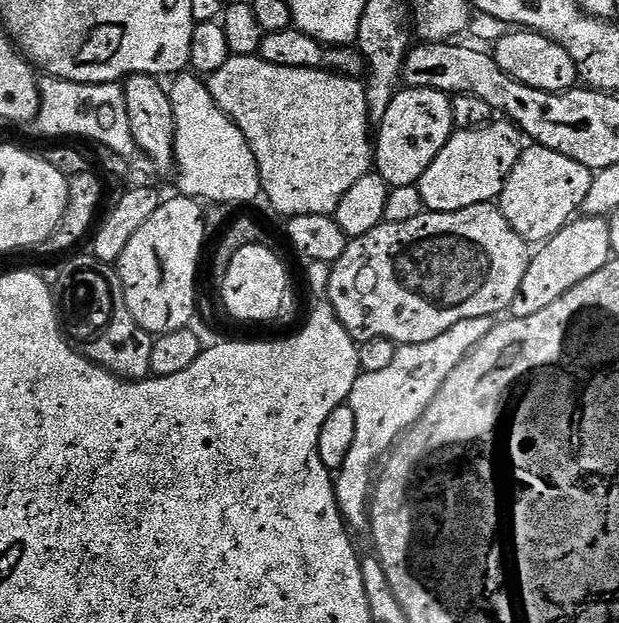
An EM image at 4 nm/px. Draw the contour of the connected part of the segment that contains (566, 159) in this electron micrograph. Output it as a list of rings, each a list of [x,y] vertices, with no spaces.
[[[528,146],[523,152],[524,149],[507,173],[508,185],[504,188],[504,197],[498,200],[498,207],[523,240],[543,242],[572,223],[583,209],[594,172],[582,162],[549,148]]]

